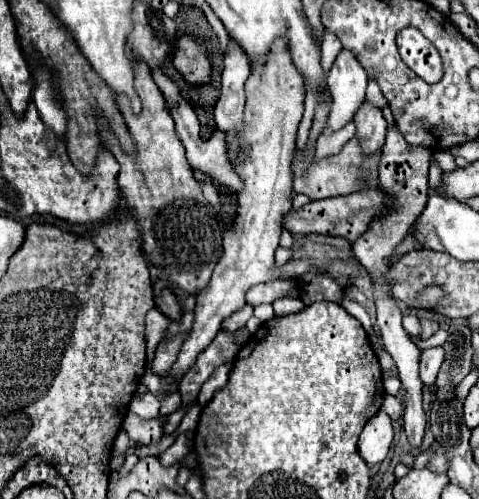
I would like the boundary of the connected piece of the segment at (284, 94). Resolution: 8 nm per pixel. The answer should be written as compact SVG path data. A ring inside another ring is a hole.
M277 39L275 43L273 43L273 49L271 49L271 53L269 53L269 57L267 57L267 63L265 65L253 65L251 63L251 79L247 81L247 111L245 111L245 119L247 119L247 131L243 131L243 135L239 135L239 143L235 143L235 147L231 147L231 139L227 139L227 153L229 153L229 159L231 159L231 163L235 165L235 169L237 169L237 173L241 175L241 179L243 179L243 183L245 183L245 187L243 187L243 191L237 195L239 197L239 219L235 219L235 227L231 229L231 231L227 231L225 233L225 237L223 237L223 255L221 255L221 259L219 259L219 263L215 265L215 269L213 269L213 277L211 277L211 281L209 281L209 285L195 297L195 301L197 301L197 305L195 305L195 319L193 319L193 325L191 325L191 329L187 331L187 337L185 337L185 341L183 341L183 345L181 345L181 349L179 349L179 355L177 355L177 361L173 363L173 367L167 371L167 375L165 377L157 377L157 375L151 375L151 373L147 373L143 379L145 379L145 383L147 383L147 389L157 397L157 399L163 399L163 397L167 397L171 391L163 391L165 387L171 387L171 385L177 385L179 381L181 381L181 377L195 365L195 359L197 359L197 355L215 339L215 335L221 331L221 323L231 315L231 313L235 313L235 311L239 311L243 305L245 305L245 295L247 295L247 291L253 287L253 285L259 285L259 283L267 283L267 281L273 281L273 279L281 279L281 277L291 277L291 279L299 279L301 275L305 275L305 273L309 273L309 271L313 271L313 269L317 269L317 271L321 271L321 273L325 273L325 275L329 275L329 277L333 277L337 283L339 283L339 287L351 287L353 285L353 277L359 277L359 275L367 275L367 277L371 277L369 273L367 273L367 269L361 265L361 263L357 263L357 261L353 261L353 259L333 259L333 261L329 261L327 263L327 267L317 267L317 263L315 263L315 259L309 259L309 257L303 257L303 259L289 259L283 267L277 267L275 265L275 251L279 246L282 226L281 221L283 221L283 217L291 211L291 201L293 201L293 169L291 169L291 163L293 163L293 155L295 155L295 137L297 137L297 125L299 125L299 121L301 121L301 117L303 117L303 97L305 97L305 87L303 87L303 81L301 81L301 75L299 75L299 71L295 69L295 65L291 63L291 55L287 55L287 49L285 49L285 41L283 39Z

